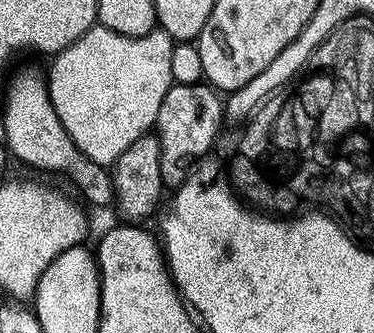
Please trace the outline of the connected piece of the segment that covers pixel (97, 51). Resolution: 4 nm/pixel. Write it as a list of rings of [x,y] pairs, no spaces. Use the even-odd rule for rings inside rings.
[[[97,23],[51,58],[52,70],[46,73],[46,80],[54,111],[58,111],[58,119],[62,119],[62,127],[66,127],[70,139],[74,139],[76,146],[94,163],[112,167],[136,139],[155,126],[158,107],[162,107],[166,91],[174,84],[170,75],[173,44],[172,36],[159,27],[141,37],[127,37]]]

